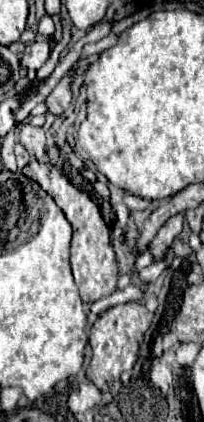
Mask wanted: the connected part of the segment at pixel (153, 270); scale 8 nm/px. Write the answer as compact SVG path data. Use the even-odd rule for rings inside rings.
M165 254L161 260L142 269L139 272L140 279L146 284L155 281L160 276L161 272L166 269L166 258L167 255Z

